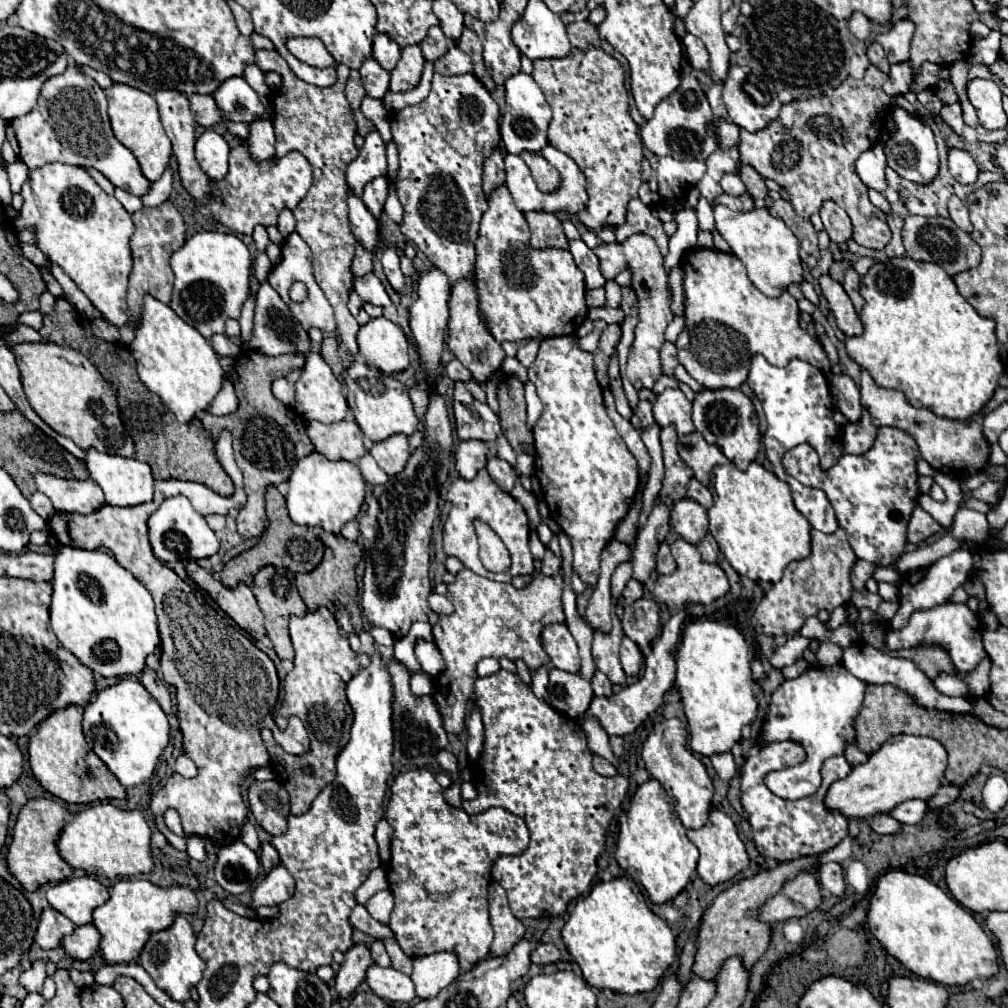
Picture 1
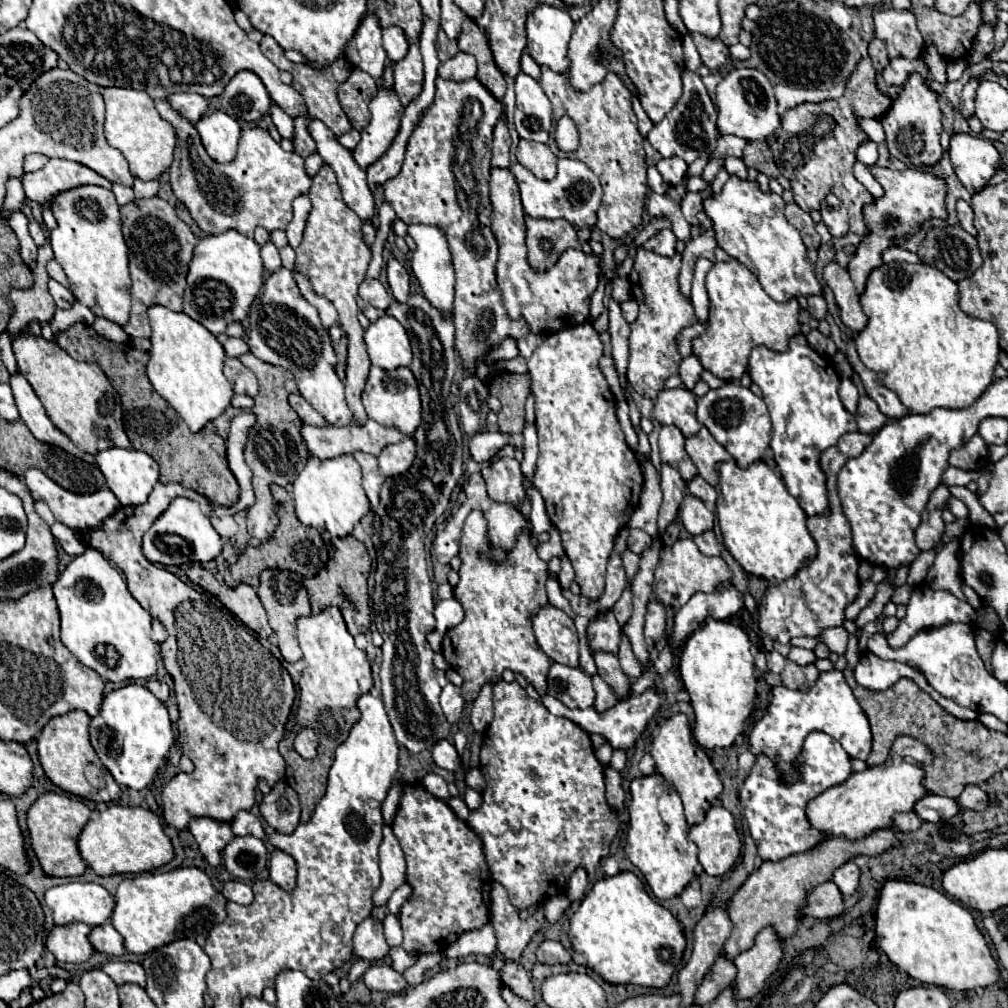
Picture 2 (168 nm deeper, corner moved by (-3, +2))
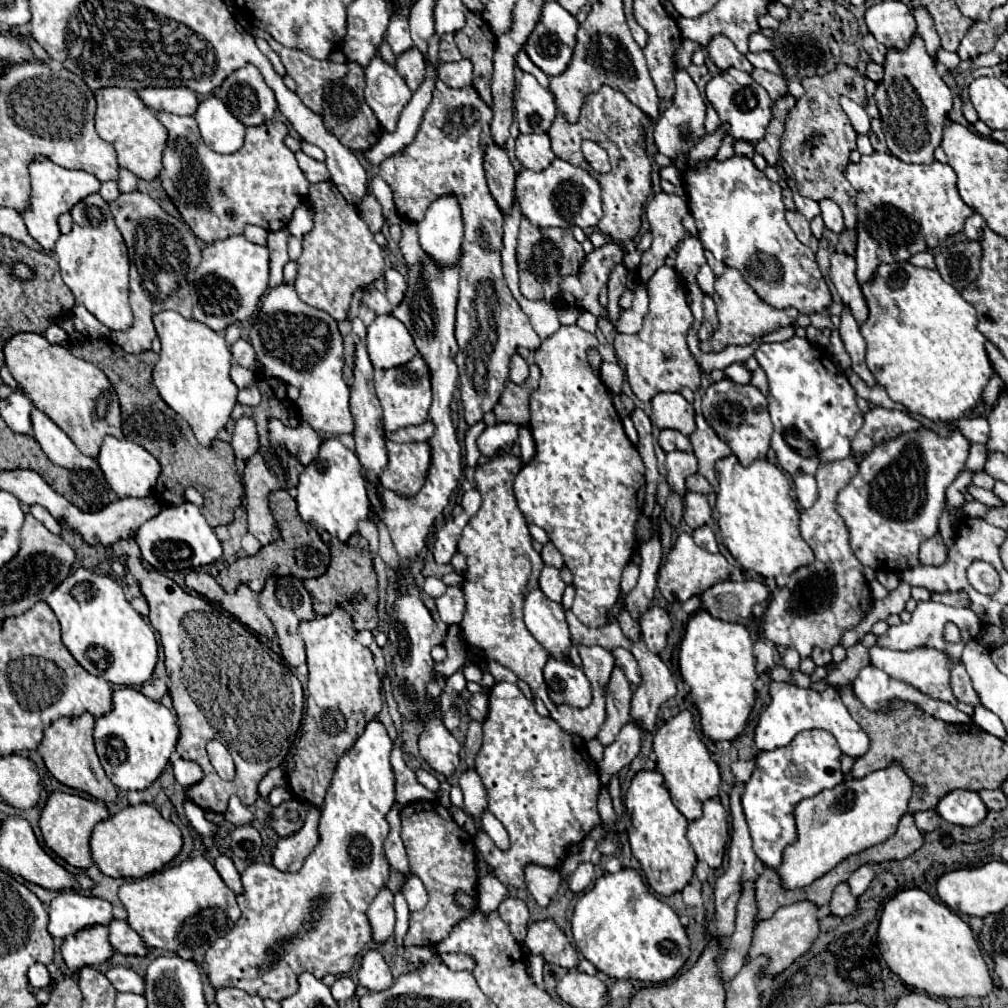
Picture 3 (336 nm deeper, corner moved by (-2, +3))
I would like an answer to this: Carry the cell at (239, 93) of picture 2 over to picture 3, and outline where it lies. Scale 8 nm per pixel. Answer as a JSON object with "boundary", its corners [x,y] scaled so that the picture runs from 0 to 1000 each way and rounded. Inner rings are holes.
{"boundary":[[[243,64],[217,86],[215,96],[241,124],[259,124],[271,118],[275,100],[255,66]]]}

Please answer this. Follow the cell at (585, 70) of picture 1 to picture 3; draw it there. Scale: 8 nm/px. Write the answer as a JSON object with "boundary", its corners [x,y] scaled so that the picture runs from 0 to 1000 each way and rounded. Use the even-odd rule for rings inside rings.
{"boundary":[[[598,84],[594,90],[584,92],[584,98],[576,106],[576,114],[570,124],[564,124],[561,114],[553,110],[553,116],[545,128],[549,152],[555,158],[584,170],[594,180],[596,197],[598,197],[598,215],[594,217],[592,225],[596,231],[604,233],[608,239],[622,241],[634,231],[638,205],[640,205],[642,195],[646,193],[646,160],[640,148],[642,122],[644,122],[644,116],[632,104],[628,104],[616,90],[604,84]],[[580,138],[594,142],[602,150],[606,158],[604,172],[592,172],[580,160],[578,150],[576,150],[576,140]]]}

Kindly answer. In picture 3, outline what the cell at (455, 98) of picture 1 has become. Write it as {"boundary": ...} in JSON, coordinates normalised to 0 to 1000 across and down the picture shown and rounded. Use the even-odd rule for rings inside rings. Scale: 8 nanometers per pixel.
{"boundary":[[[434,80],[430,102],[426,104],[426,110],[422,110],[414,138],[402,146],[402,154],[384,158],[376,166],[376,174],[390,189],[396,213],[410,221],[416,221],[422,215],[422,209],[432,197],[439,193],[451,193],[455,197],[461,233],[455,255],[457,281],[451,322],[455,350],[451,352],[451,360],[455,364],[457,398],[461,406],[461,418],[465,422],[477,418],[479,412],[491,404],[505,374],[505,356],[511,346],[517,342],[531,348],[537,340],[523,313],[509,297],[497,269],[499,213],[483,188],[479,170],[479,156],[483,146],[479,138],[487,136],[487,116],[487,106],[473,94],[467,84],[449,88],[439,80]]]}

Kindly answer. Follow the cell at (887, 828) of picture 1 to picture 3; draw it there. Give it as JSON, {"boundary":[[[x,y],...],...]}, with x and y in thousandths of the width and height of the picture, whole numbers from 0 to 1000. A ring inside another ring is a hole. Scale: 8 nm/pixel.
{"boundary":[[[910,805],[906,811],[912,824],[926,824],[932,820],[932,809],[928,805]]]}

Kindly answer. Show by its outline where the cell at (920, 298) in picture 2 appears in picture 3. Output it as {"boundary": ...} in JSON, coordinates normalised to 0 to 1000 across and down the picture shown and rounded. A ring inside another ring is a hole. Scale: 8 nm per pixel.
{"boundary":[[[904,261],[874,263],[864,279],[854,283],[862,305],[862,316],[854,322],[854,332],[860,340],[860,364],[878,384],[880,392],[898,402],[904,410],[918,412],[924,418],[945,418],[961,410],[985,372],[985,362],[977,346],[977,332],[969,326],[967,307],[953,295],[953,291],[934,277],[930,269],[914,267]]]}

